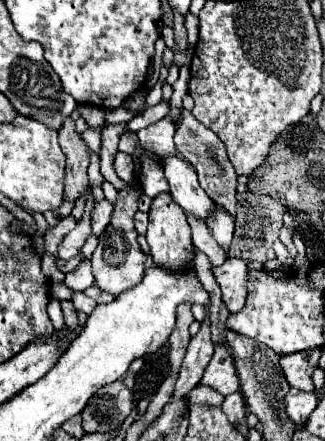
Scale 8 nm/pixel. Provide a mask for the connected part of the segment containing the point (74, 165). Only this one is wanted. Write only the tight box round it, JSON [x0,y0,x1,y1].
[45,116,91,226]

